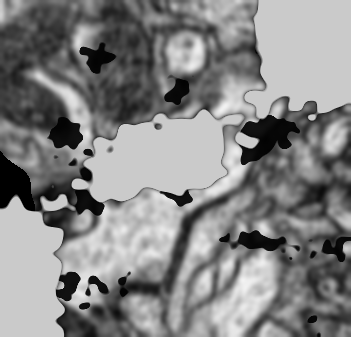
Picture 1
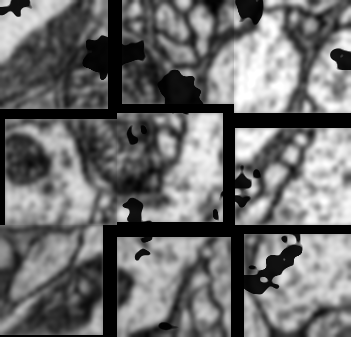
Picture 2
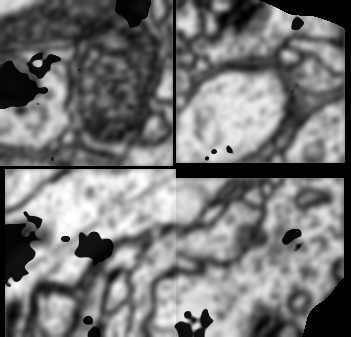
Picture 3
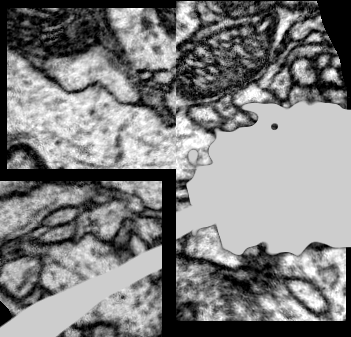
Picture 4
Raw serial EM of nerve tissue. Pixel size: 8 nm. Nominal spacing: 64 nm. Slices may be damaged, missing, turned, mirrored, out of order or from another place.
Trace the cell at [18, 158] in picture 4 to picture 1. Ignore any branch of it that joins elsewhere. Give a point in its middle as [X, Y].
[145, 311]

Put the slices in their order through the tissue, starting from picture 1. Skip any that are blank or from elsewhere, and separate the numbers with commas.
1, 4, 3, 2

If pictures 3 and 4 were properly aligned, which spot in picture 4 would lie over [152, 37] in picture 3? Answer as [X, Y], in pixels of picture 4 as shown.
[269, 57]

